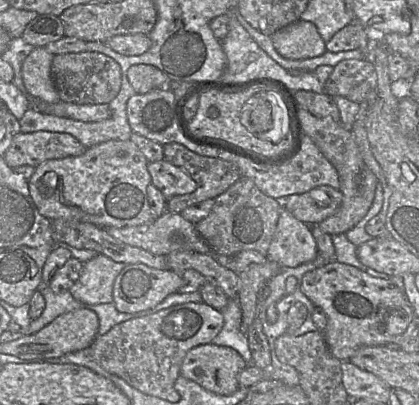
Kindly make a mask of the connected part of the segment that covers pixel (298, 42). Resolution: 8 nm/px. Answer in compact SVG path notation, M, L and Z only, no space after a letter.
M297 20L271 36L274 48L286 59L308 59L326 52L326 42L316 26L305 20Z

